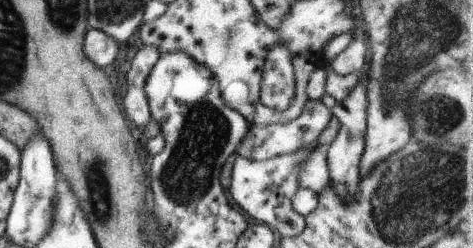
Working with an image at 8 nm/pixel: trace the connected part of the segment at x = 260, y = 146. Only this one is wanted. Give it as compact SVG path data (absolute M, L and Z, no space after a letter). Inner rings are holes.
M308 99L302 115L299 115L290 123L265 126L254 124L241 141L237 149L237 155L244 157L244 159L266 160L278 155L294 153L298 149L304 149L304 147L308 147L308 145L312 145L314 141L317 141L322 131L326 129L332 115L331 110L321 100Z

